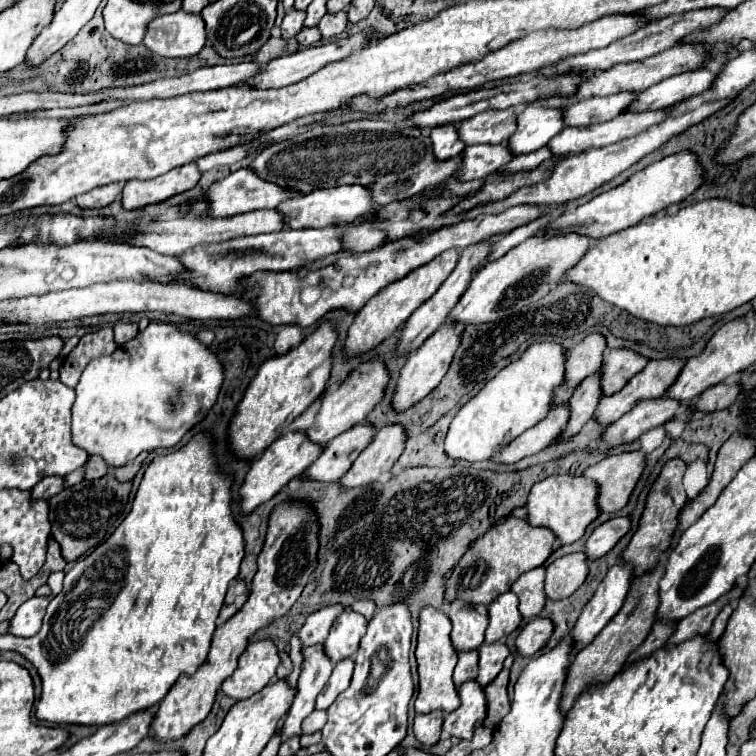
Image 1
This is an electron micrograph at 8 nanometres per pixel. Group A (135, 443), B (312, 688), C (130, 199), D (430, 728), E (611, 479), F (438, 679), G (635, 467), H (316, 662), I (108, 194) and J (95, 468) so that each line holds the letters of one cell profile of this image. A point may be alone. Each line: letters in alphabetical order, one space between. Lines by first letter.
A
B H
C
D
E G
F
I
J

